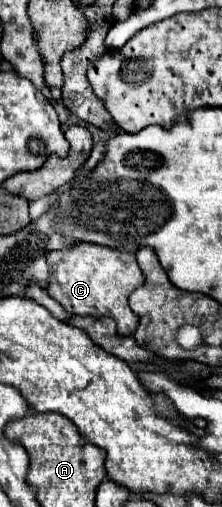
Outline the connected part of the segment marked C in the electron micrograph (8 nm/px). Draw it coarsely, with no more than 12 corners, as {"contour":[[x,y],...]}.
{"contour":[[75,243],[47,255],[47,293],[133,335],[133,253]]}

